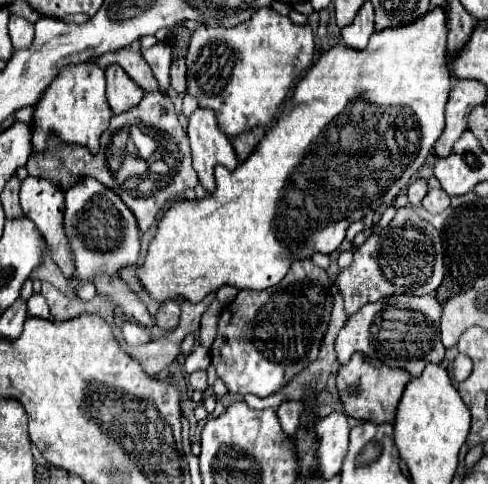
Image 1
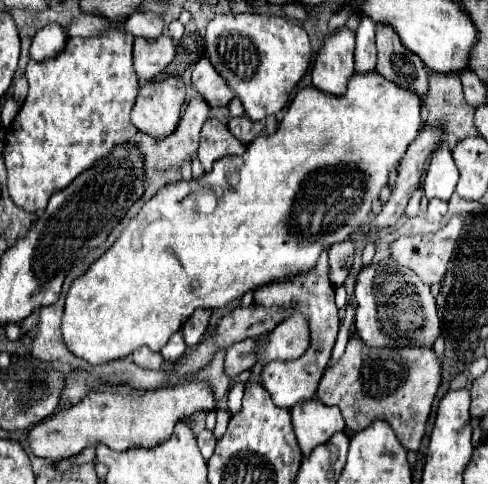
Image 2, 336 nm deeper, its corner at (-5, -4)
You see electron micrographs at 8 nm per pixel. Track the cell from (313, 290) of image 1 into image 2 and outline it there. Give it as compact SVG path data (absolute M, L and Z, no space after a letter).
M324 250L318 258L318 264L302 274L302 276L288 276L286 280L276 280L274 284L264 284L262 288L254 290L254 302L262 304L266 308L278 306L278 308L292 308L298 314L304 314L310 322L310 348L306 354L298 360L274 360L268 362L262 370L262 384L270 392L276 406L292 408L294 404L302 400L312 400L318 388L318 382L322 378L322 372L328 366L328 360L332 356L332 348L338 334L338 308L334 304L334 288L328 280L328 252Z

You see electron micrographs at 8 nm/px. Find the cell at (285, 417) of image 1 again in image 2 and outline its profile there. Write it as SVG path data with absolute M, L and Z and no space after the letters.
M318 400L298 402L290 412L292 412L294 432L304 456L310 456L310 452L316 446L326 444L330 436L346 428L342 412L336 406L326 406Z

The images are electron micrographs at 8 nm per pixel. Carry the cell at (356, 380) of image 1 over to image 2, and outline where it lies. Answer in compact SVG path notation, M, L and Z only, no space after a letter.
M352 334L342 358L326 368L318 386L318 400L326 406L338 406L350 432L360 432L374 420L386 420L400 444L416 452L440 382L442 364L432 348L366 348L358 334Z

